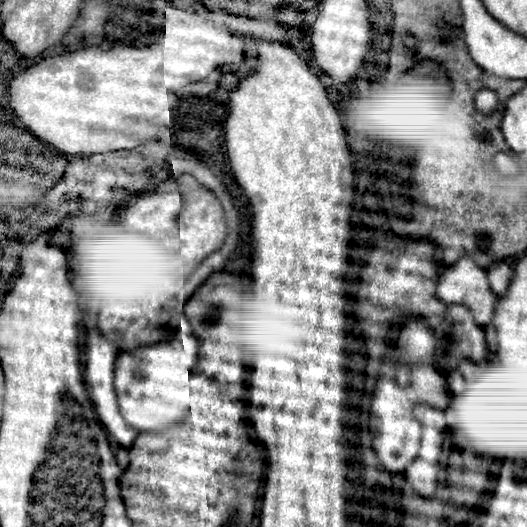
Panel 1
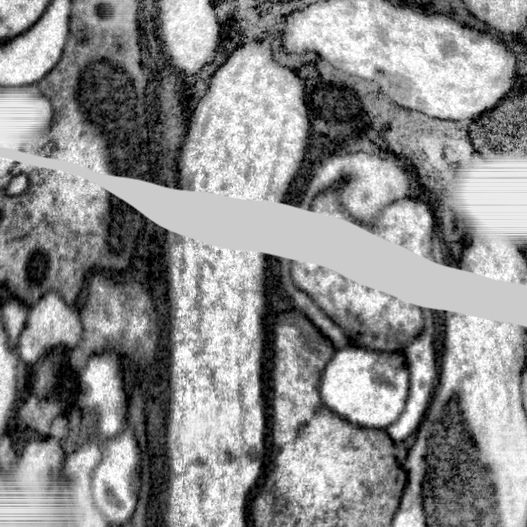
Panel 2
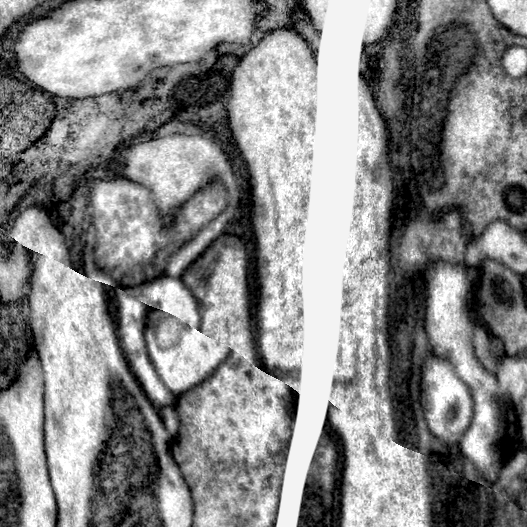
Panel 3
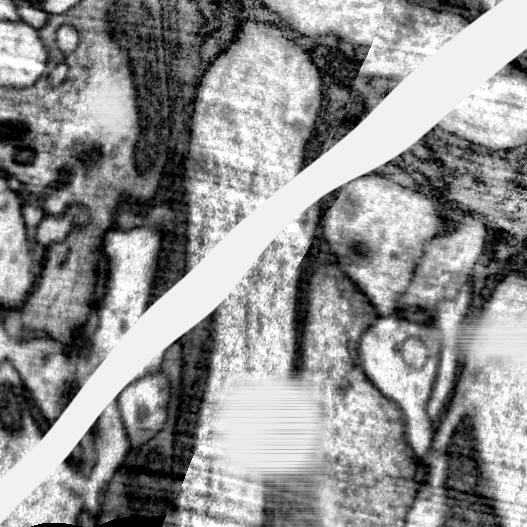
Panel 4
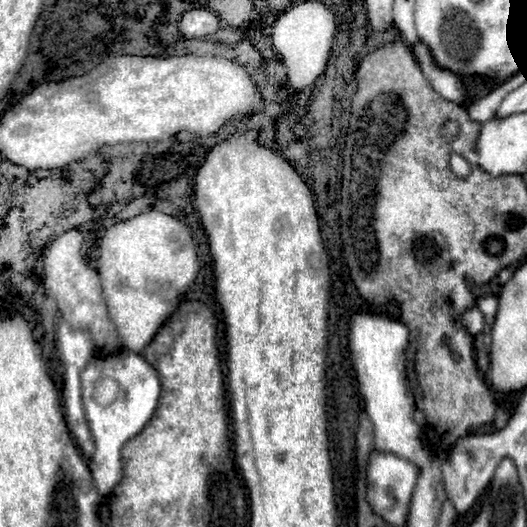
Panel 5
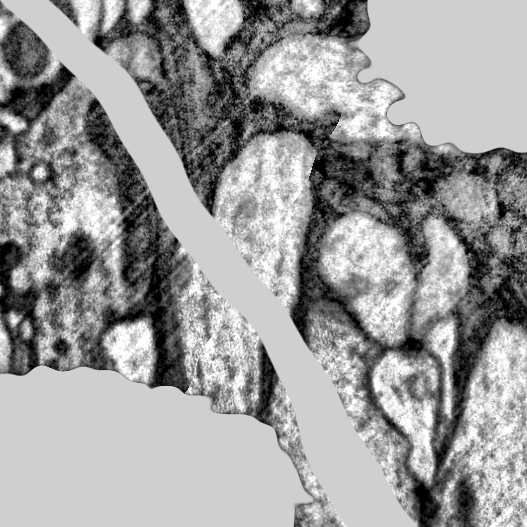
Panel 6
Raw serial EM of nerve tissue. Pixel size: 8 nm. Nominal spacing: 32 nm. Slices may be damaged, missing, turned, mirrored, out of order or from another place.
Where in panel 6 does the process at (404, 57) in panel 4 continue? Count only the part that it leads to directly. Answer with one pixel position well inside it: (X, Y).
(374, 99)

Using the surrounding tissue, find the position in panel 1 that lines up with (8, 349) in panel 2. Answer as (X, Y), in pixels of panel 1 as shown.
(507, 307)

